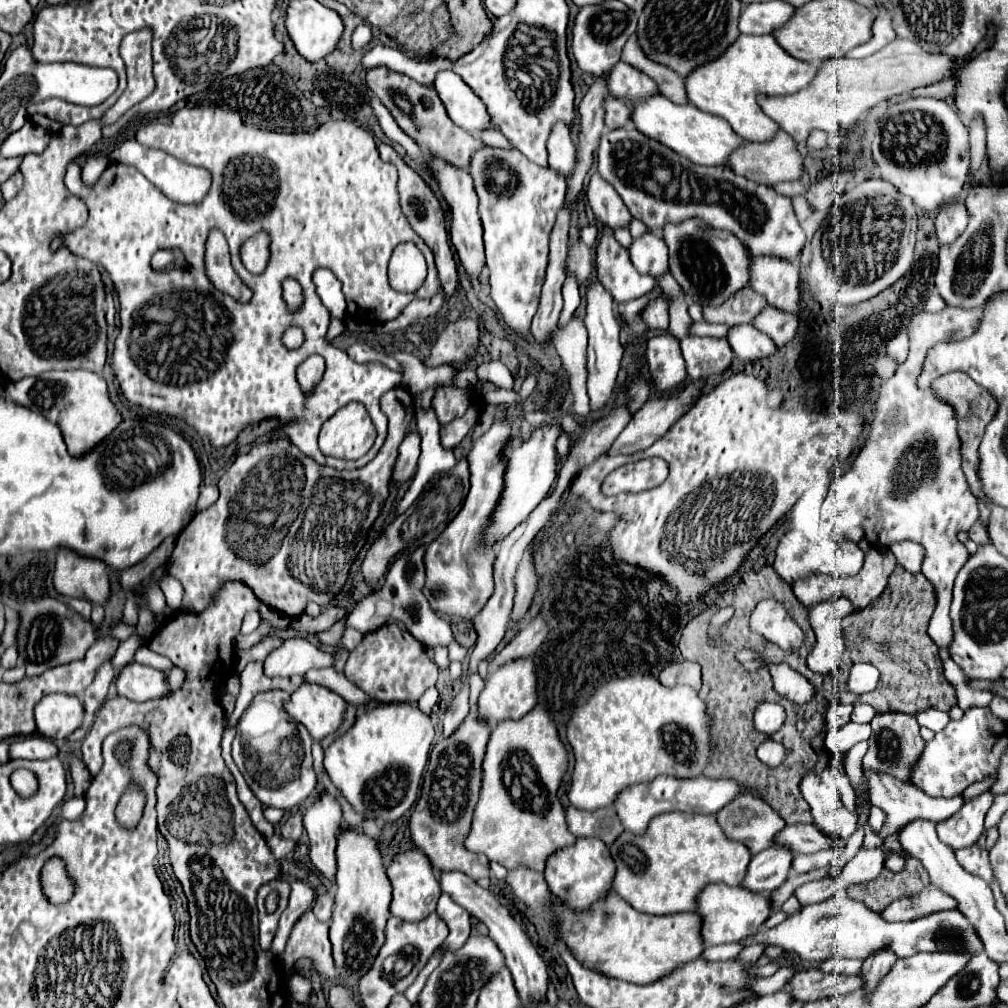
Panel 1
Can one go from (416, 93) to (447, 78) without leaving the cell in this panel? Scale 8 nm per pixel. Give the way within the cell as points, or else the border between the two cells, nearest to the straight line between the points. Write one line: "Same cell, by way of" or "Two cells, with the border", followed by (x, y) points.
Two cells, with the border (433, 86), (439, 98), (443, 101), (449, 118), (457, 126), (469, 132), (469, 134), (478, 137)

